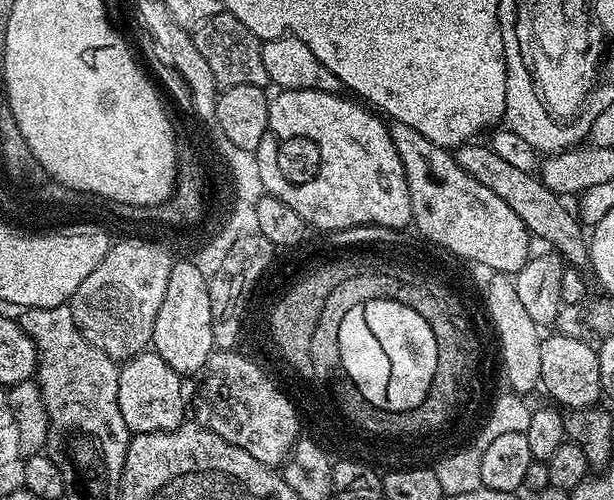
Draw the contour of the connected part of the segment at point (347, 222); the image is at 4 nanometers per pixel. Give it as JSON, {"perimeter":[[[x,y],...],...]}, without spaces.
{"perimeter":[[[283,89],[275,92],[275,94],[275,97],[273,94],[270,101],[270,114],[268,115],[266,134],[262,137],[262,142],[257,152],[263,187],[269,196],[288,203],[288,207],[292,207],[294,217],[301,219],[307,226],[315,225],[318,229],[324,229],[323,231],[350,231],[348,229],[352,228],[353,225],[383,225],[386,228],[382,228],[383,230],[392,231],[388,229],[402,229],[405,225],[409,226],[411,224],[408,183],[404,175],[402,160],[394,146],[394,140],[390,134],[387,122],[377,112],[371,111],[365,104],[359,103],[349,96],[346,96],[346,98],[338,93],[325,93],[319,89]]]}

